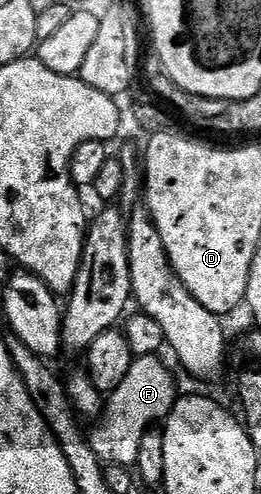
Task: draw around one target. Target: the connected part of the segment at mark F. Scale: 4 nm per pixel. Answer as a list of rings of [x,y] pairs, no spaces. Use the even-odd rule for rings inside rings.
[[[140,355],[130,366],[128,377],[108,395],[108,414],[101,420],[95,431],[89,432],[94,452],[102,458],[103,464],[130,467],[137,464],[142,444],[157,421],[165,420],[174,404],[180,398],[178,387],[170,376],[170,371],[161,363],[158,355]],[[110,411],[110,416],[109,415]],[[107,418],[107,419],[106,419]],[[106,419],[106,420],[105,420]]]

